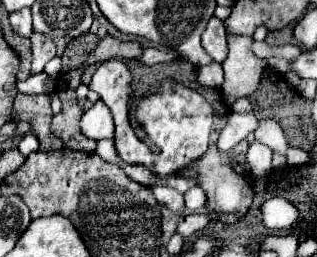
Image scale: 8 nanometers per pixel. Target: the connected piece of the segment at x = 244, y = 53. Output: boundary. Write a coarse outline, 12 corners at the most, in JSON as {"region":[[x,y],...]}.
{"region":[[228,35],[222,93],[250,95],[266,69],[252,37]]}

